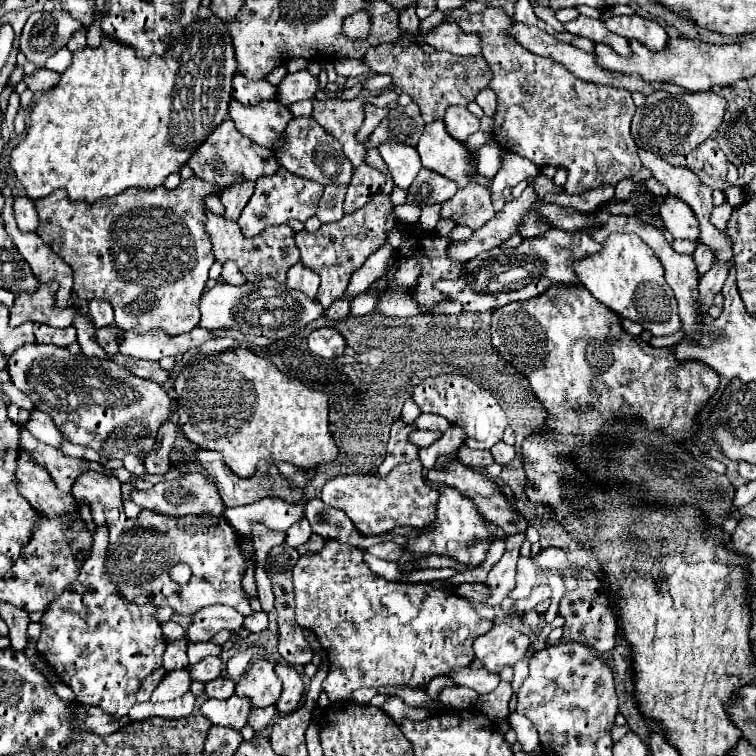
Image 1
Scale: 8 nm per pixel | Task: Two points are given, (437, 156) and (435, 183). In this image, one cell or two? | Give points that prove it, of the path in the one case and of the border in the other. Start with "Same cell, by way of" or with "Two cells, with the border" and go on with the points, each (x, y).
Two cells, with the border (423, 167), (442, 174), (446, 178), (450, 178), (450, 180), (456, 182), (459, 188)

